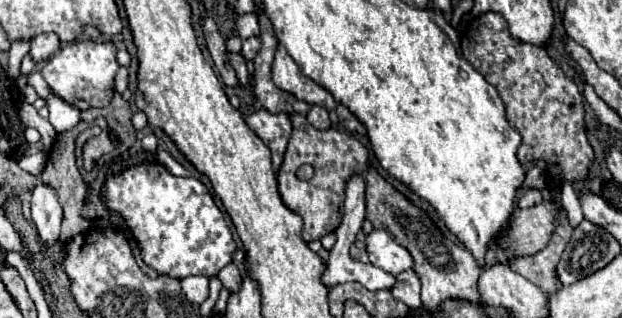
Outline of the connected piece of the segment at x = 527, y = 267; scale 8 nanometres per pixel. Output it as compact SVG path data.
M562 212L560 214L560 226L556 228L550 244L534 256L516 258L512 262L512 268L518 274L522 274L524 278L528 278L530 282L534 282L538 288L542 288L546 294L554 294L560 288L560 282L556 278L556 264L560 260L562 250L570 242L572 232L574 230L568 226L566 212Z

